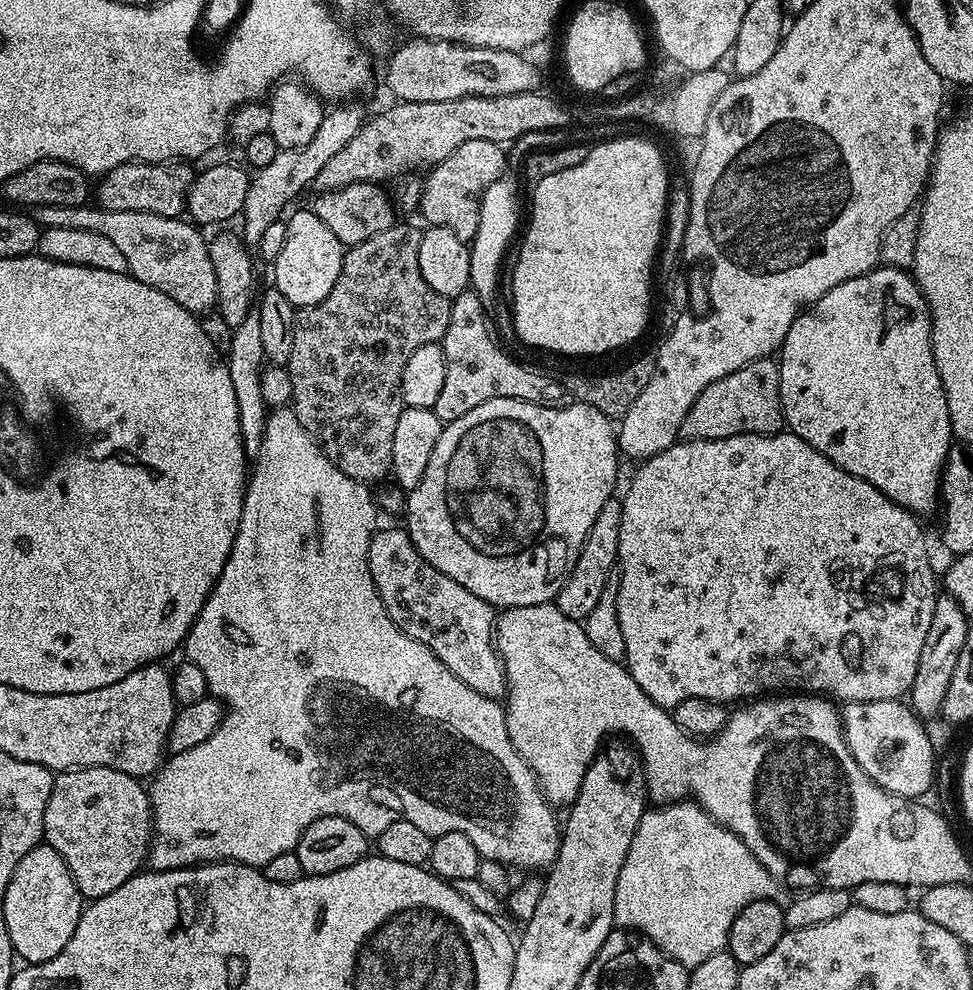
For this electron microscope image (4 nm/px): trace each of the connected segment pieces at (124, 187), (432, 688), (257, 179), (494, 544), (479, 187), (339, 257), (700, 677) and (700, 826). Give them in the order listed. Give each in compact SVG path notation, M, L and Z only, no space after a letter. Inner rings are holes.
M133 162L123 164L99 177L94 200L106 210L138 210L150 214L179 217L185 211L188 191L194 179L188 162Z
M288 406L274 408L267 413L260 452L254 457L254 463L256 463L256 466L253 470L251 467L250 479L247 481L244 489L244 509L242 510L242 518L238 526L238 534L234 538L234 546L230 550L230 558L226 562L218 582L212 587L212 593L209 594L208 600L202 606L198 618L192 624L192 629L188 631L188 639L182 645L183 651L188 651L186 653L187 659L192 660L194 666L198 666L198 670L202 670L202 674L206 674L209 693L224 701L226 709L224 721L220 723L218 730L214 730L214 734L210 734L210 738L206 738L206 742L201 742L200 745L194 746L194 750L182 750L182 754L177 756L169 755L163 761L159 771L155 773L154 779L151 781L153 784L150 784L153 834L152 842L148 845L147 867L158 872L165 872L171 868L191 868L195 865L207 864L209 862L235 862L237 864L249 864L252 868L263 869L264 864L270 862L270 858L275 858L277 854L286 854L293 851L297 842L302 838L306 826L318 822L318 818L337 816L338 818L346 818L350 822L354 822L354 826L358 826L358 830L362 830L362 834L369 838L380 836L382 830L386 830L386 826L390 826L390 822L398 822L399 820L414 822L414 826L419 826L427 836L433 838L442 834L454 834L455 832L466 834L466 838L470 838L470 842L474 842L478 854L485 860L493 859L494 862L511 866L513 869L515 869L514 867L547 869L556 861L556 855L560 849L560 833L562 828L558 823L558 816L556 820L555 814L552 813L555 812L553 805L549 804L548 799L541 792L540 784L536 781L536 776L530 770L530 766L526 766L526 762L518 754L518 750L514 750L514 742L510 742L510 734L506 730L506 718L504 717L505 705L500 700L491 700L482 694L478 694L478 690L470 690L470 686L466 686L466 682L462 682L462 678L450 674L450 670L446 670L446 666L442 666L442 662L438 662L438 658L431 650L426 646L422 646L422 642L407 636L392 621L390 614L386 614L386 606L378 594L378 586L374 586L374 578L370 578L370 566L368 565L368 551L370 550L372 533L377 531L378 528L378 523L376 524L378 504L374 499L373 489L360 480L350 478L350 474L342 474L342 470L338 470L338 466L334 466L334 462L330 462L330 458L326 458L326 454L317 444L314 437L304 429L302 422L298 422L296 413Z
M340 102L329 107L322 118L322 126L318 126L318 134L314 134L314 138L310 138L306 146L279 149L267 166L255 169L254 175L248 182L246 202L242 213L242 221L244 220L242 239L249 249L259 249L262 234L266 234L267 228L285 215L284 207L304 187L308 188L322 166L325 166L326 162L338 153L338 150L346 146L358 134L362 116L354 105L355 103L352 102Z
M490 398L490 402L482 402L482 406L474 406L470 414L462 414L454 422L445 424L438 442L434 442L434 454L430 454L430 462L426 465L426 474L422 474L422 482L410 489L406 496L406 530L422 558L434 566L434 570L442 570L446 578L454 578L454 582L466 586L470 594L478 594L493 608L517 608L518 606L538 606L555 601L558 590L566 582L570 570L578 562L578 554L586 542L586 534L590 526L594 526L594 518L598 518L598 510L613 499L616 488L616 467L621 457L618 455L618 432L613 421L602 410L594 410L594 406L579 402L568 402L565 408L547 408L547 403L535 404L529 400L518 398Z
M466 141L448 158L427 174L424 189L420 192L420 212L433 228L454 230L458 238L471 242L478 229L479 206L490 184L506 172L505 149L492 141Z
M304 210L290 216L286 220L286 242L282 245L282 254L278 254L274 261L274 286L296 308L305 308L322 302L322 298L334 290L334 282L338 282L342 270L346 245L334 238L330 226L312 211Z
M781 430L781 431L779 431L779 432L777 432L777 433L775 433L775 434L773 434L773 435L770 435L770 436L759 436L759 435L758 435L758 434L734 434L734 435L733 435L733 436L731 436L731 437L730 437L730 438L714 438L714 439L713 439L713 440L686 440L686 439L681 439L681 440L680 440L680 441L679 441L679 442L677 442L677 443L675 443L675 444L672 444L672 445L670 445L670 447L669 447L669 448L667 448L667 449L666 449L666 450L662 450L662 451L661 451L661 452L659 452L659 453L658 453L658 454L654 454L654 455L653 455L653 456L651 456L651 457L650 457L650 459L649 459L649 460L645 460L645 461L643 461L643 463L641 463L641 464L640 464L640 465L639 465L639 467L637 467L637 468L640 468L640 469L638 469L638 470L637 470L637 472L636 472L636 473L634 473L634 474L633 474L633 476L632 476L632 481L630 481L630 482L629 482L629 484L628 484L628 489L626 489L626 490L625 490L625 492L624 492L624 496L623 496L623 495L622 495L622 507L623 507L623 509L624 509L624 513L623 513L623 514L622 514L622 526L618 526L618 554L617 554L617 555L616 555L616 559L617 559L617 561L618 561L618 567L619 567L619 570L620 570L620 585L619 585L619 586L618 586L618 594L617 594L617 595L616 595L616 605L617 605L617 606L618 606L618 623L619 623L619 624L620 624L620 625L621 625L621 626L622 626L622 638L623 638L623 639L624 639L624 641L626 641L626 654L625 654L625 655L624 655L624 659L623 659L623 663L624 663L624 664L625 664L625 665L626 665L626 667L627 667L627 669L628 669L628 673L630 673L630 675L631 675L631 676L632 676L632 677L633 677L633 678L634 678L634 682L638 682L638 686L642 686L642 690L646 690L646 694L647 694L647 695L648 695L648 696L649 696L649 698L651 698L651 699L652 699L652 701L653 701L653 702L655 702L655 704L657 704L657 705L658 705L658 706L662 706L662 707L663 707L663 708L666 708L666 709L669 709L669 710L673 710L673 709L674 709L674 708L676 708L676 707L677 707L677 706L678 706L678 704L679 704L679 703L680 703L680 702L683 702L683 701L685 701L685 700L686 700L686 699L688 699L688 698L704 698L704 699L710 699L710 700L716 700L716 701L721 701L721 702L729 702L729 701L728 701L728 700L740 700L740 701L736 701L736 702L744 702L744 701L747 701L747 700L748 700L748 699L749 699L749 698L764 698L764 697L767 697L767 696L768 696L768 695L769 695L769 694L819 694L819 695L821 695L821 696L823 696L823 697L825 697L825 698L831 698L831 699L832 699L832 700L833 700L833 701L836 701L836 702L851 702L851 703L853 703L853 704L857 704L857 703L858 703L858 702L878 702L878 701L879 701L879 700L900 700L900 699L901 699L901 698L904 698L904 697L907 697L907 696L908 696L908 695L909 695L909 693L911 693L911 690L912 690L912 683L913 683L913 682L914 682L914 674L915 674L915 672L917 672L917 670L918 670L918 658L919 658L919 657L920 657L920 656L921 656L921 655L922 655L922 646L926 646L926 633L927 633L927 632L929 632L929 631L930 631L930 618L934 618L934 606L935 606L935 605L936 605L936 598L937 598L937 595L938 595L938 580L937 580L937 577L936 577L936 580L935 580L935 578L934 578L934 577L932 577L932 564L931 564L931 562L930 562L930 561L928 561L928 548L927 548L927 546L926 546L926 545L924 545L924 532L923 532L923 530L922 530L922 529L920 529L920 524L919 524L919 522L918 522L918 521L916 521L916 520L919 520L919 519L917 519L917 517L916 517L916 516L915 516L915 515L913 515L913 513L910 513L910 512L907 512L907 511L906 511L906 510L905 510L905 508L903 508L903 507L902 507L902 506L898 506L898 505L897 505L897 504L896 504L896 503L894 503L894 501L893 501L893 500L891 500L891 499L890 499L890 498L886 498L886 494L882 494L882 490L878 490L878 489L877 489L877 488L875 488L875 487L874 487L874 486L870 486L870 482L866 482L866 481L865 481L865 480L863 480L863 479L862 479L862 478L858 478L858 477L857 477L857 476L855 476L855 475L854 475L854 474L850 474L850 473L849 473L849 472L847 472L847 471L846 471L846 470L842 470L842 469L841 469L841 468L840 468L840 467L838 467L838 466L837 466L837 465L836 465L836 464L835 464L835 463L834 463L834 462L830 462L830 458L826 458L826 457L825 457L825 456L824 456L824 455L822 455L822 454L821 454L821 453L820 453L820 452L819 452L819 451L818 451L818 450L814 450L814 446L810 446L810 445L809 445L809 444L808 444L808 443L806 443L806 441L804 441L804 440L803 440L803 439L802 439L802 438L798 438L798 437L797 437L797 436L796 436L796 435L795 435L795 434L793 434L793 432L789 432L789 431L787 431L787 430Z
M687 799L649 807L642 822L638 822L626 862L622 862L622 870L618 874L614 914L621 929L639 932L683 968L691 970L706 962L711 955L727 949L734 918L743 908L750 906L750 902L759 900L769 900L785 909L790 906L792 896L789 889L775 880L758 858L754 858L742 838L718 824L705 808Z

